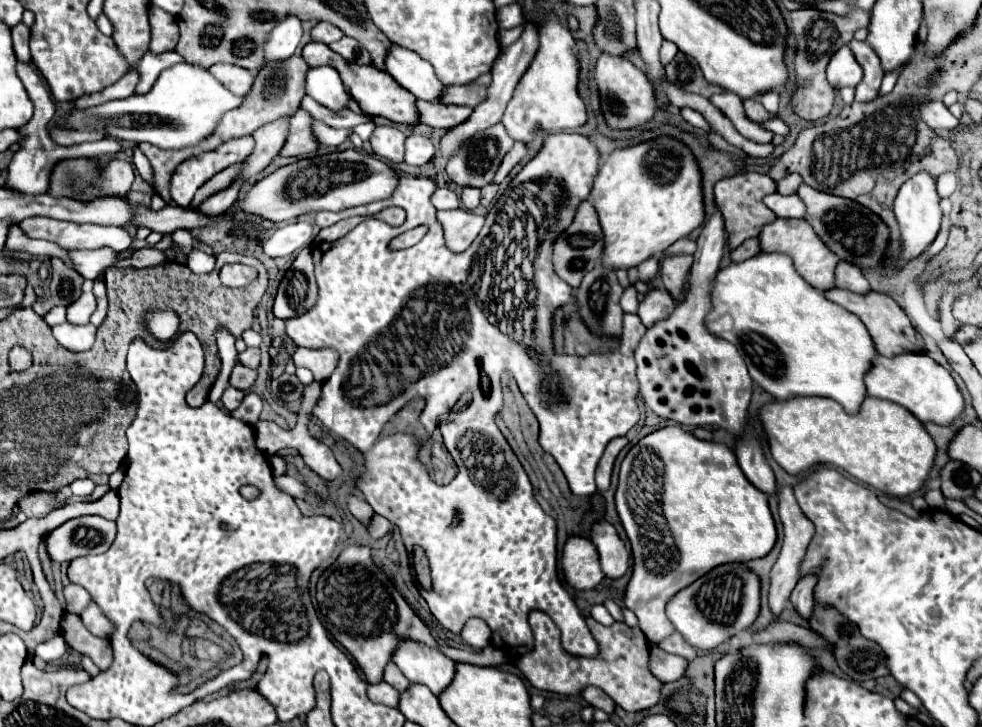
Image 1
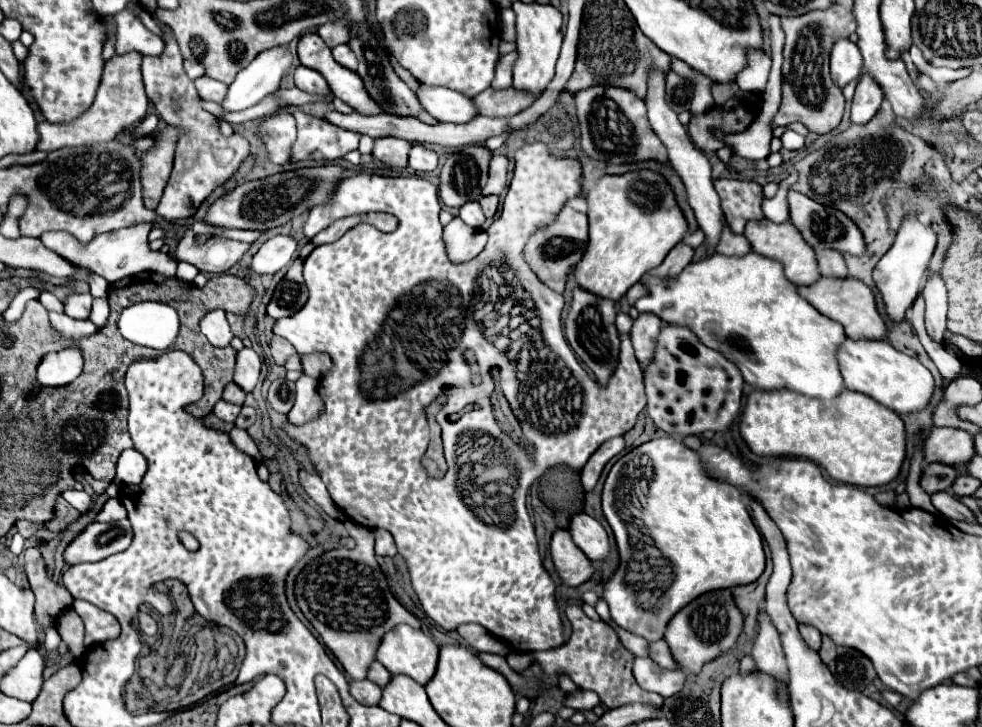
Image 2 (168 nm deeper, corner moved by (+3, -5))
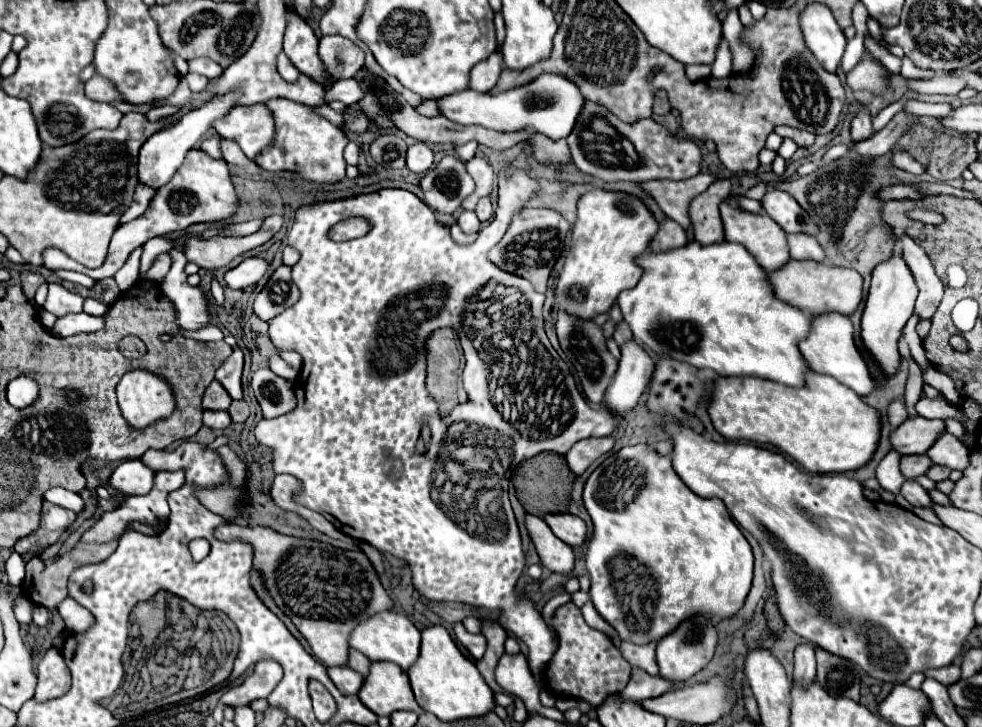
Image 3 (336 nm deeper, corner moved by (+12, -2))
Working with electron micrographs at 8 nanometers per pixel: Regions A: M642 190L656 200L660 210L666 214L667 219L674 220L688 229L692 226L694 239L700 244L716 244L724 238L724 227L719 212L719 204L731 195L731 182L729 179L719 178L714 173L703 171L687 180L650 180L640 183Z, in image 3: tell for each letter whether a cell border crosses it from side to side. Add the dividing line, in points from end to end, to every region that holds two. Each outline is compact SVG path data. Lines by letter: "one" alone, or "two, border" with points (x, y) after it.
A: two, border (720, 178), (695, 195), (687, 203), (687, 214), (691, 225)

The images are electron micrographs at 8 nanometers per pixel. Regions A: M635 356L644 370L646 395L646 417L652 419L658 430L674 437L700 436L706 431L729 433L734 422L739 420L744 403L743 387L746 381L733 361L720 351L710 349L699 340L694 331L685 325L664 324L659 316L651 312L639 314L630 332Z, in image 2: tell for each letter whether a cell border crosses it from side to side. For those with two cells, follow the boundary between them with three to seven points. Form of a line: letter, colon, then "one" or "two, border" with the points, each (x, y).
A: two, border (663, 323), (656, 336), (652, 358), (643, 369)

